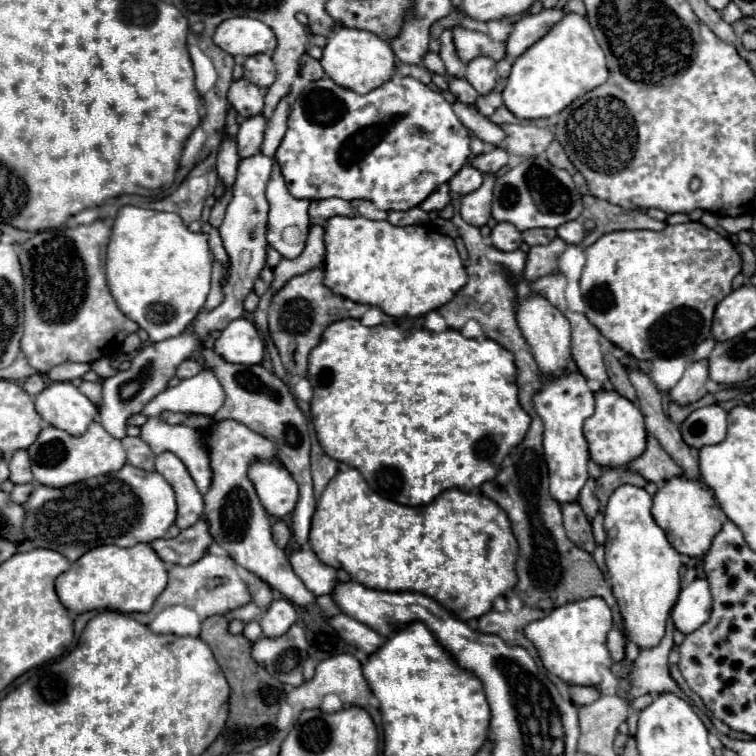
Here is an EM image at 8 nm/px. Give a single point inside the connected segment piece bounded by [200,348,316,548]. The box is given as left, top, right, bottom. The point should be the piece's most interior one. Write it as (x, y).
(259, 399)

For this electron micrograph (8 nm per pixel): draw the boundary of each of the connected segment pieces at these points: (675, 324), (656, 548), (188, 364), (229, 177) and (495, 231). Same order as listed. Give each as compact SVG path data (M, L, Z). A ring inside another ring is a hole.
M686 222L686 224L666 224L664 230L652 232L652 230L622 230L622 232L610 232L600 236L592 246L584 250L586 256L586 266L580 276L580 292L586 302L586 318L600 330L600 334L612 342L614 346L622 348L626 354L634 356L636 360L654 360L654 358L678 358L678 356L688 356L700 342L704 342L710 334L710 324L712 324L712 314L716 304L732 292L732 280L736 274L740 274L740 256L734 250L732 242L722 238L718 232L706 228L700 222Z
M626 484L610 496L604 512L608 582L612 584L614 598L618 600L628 640L640 650L660 644L666 620L680 594L682 566L682 556L670 546L664 530L654 522L650 508L652 496L644 488Z
M184 360L178 368L176 368L176 376L178 378L190 378L190 376L196 376L200 370L204 370L204 366L196 360Z
M224 136L222 146L218 150L218 176L222 178L224 186L232 186L236 180L236 170L240 164L240 156L236 150L236 140L230 140L230 136Z
M500 222L500 224L496 224L496 226L492 228L490 240L492 240L492 244L494 244L498 250L510 252L510 250L520 248L520 244L522 244L522 234L520 234L510 222Z

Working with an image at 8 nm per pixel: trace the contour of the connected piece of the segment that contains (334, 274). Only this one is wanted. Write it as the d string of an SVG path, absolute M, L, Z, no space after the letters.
M334 216L324 226L324 284L352 302L382 308L394 318L416 318L446 304L468 280L454 240L424 226L392 226L364 216Z

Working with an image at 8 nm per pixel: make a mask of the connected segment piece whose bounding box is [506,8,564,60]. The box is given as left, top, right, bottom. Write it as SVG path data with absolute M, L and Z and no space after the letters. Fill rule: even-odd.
M542 10L540 14L528 14L524 18L520 18L508 40L506 40L506 58L516 60L526 48L530 48L534 42L538 42L560 18L564 16L562 10Z

